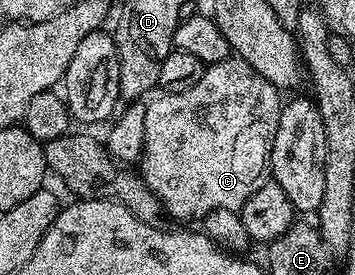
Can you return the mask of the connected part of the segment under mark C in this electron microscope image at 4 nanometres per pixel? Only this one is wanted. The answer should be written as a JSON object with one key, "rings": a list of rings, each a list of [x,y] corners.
{"rings":[[[229,55],[217,65],[207,66],[194,87],[177,93],[161,92],[160,97],[153,96],[153,101],[147,102],[144,147],[138,160],[138,172],[146,187],[158,195],[169,218],[200,223],[218,208],[240,210],[246,199],[258,191],[260,185],[252,185],[250,181],[262,169],[264,151],[248,153],[248,145],[242,143],[248,141],[244,139],[248,137],[246,131],[236,135],[238,131],[234,129],[238,129],[236,113],[242,109],[254,115],[252,121],[270,121],[270,117],[264,117],[270,115],[264,107],[282,107],[281,90],[270,91],[270,86],[258,71],[250,73],[250,63]]]}

